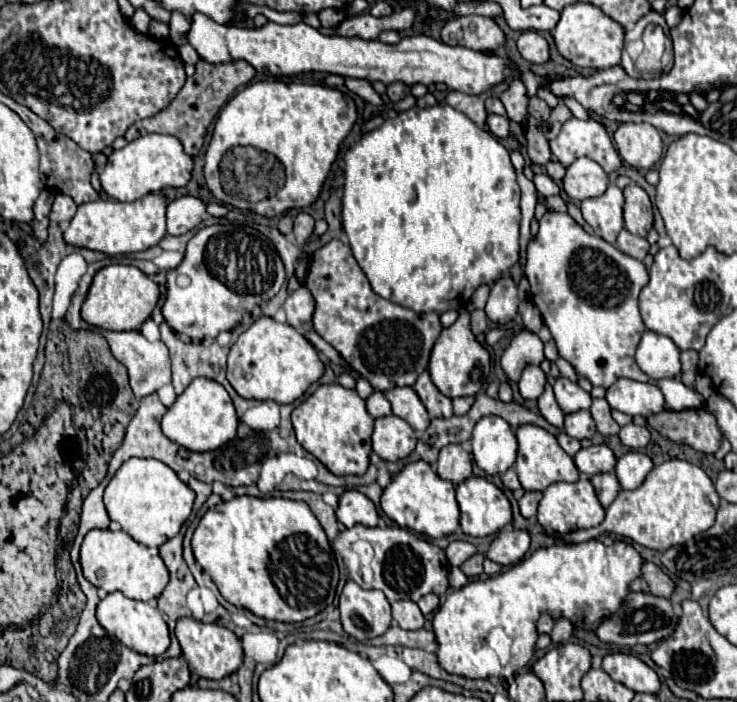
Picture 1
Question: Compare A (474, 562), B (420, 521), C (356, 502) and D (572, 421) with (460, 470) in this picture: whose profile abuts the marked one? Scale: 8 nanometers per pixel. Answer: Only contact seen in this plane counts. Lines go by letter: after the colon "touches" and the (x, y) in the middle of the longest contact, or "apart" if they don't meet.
A: apart
B: touches (444, 479)
C: apart
D: apart

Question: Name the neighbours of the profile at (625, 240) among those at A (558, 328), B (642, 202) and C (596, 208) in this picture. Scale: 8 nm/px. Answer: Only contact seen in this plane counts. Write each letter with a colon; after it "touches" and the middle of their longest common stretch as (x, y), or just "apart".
A: touches (627, 254)
B: touches (633, 233)
C: touches (617, 236)

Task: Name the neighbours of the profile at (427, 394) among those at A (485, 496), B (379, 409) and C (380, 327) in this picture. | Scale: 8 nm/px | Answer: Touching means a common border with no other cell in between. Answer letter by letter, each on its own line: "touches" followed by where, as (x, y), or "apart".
A: apart
B: apart
C: touches (418, 376)

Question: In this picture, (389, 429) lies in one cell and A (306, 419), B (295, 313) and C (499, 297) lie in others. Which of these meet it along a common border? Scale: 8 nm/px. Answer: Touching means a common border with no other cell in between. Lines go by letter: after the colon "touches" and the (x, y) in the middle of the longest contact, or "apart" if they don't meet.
A: touches (371, 435)
B: apart
C: apart

